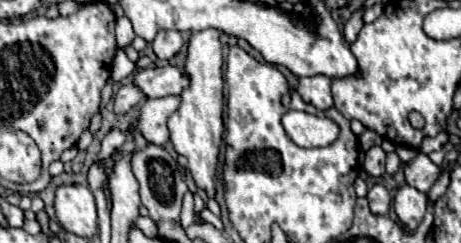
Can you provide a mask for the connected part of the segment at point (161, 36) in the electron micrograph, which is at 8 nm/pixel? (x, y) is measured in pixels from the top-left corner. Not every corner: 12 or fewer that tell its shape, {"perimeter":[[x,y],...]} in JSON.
{"perimeter":[[161,30],[153,40],[153,52],[171,60],[183,46],[175,30]]}

